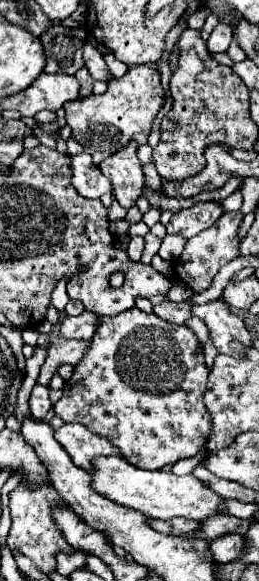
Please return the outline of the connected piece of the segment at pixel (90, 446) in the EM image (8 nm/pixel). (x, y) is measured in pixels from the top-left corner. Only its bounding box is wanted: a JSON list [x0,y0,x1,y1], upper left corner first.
[55,423,119,473]

